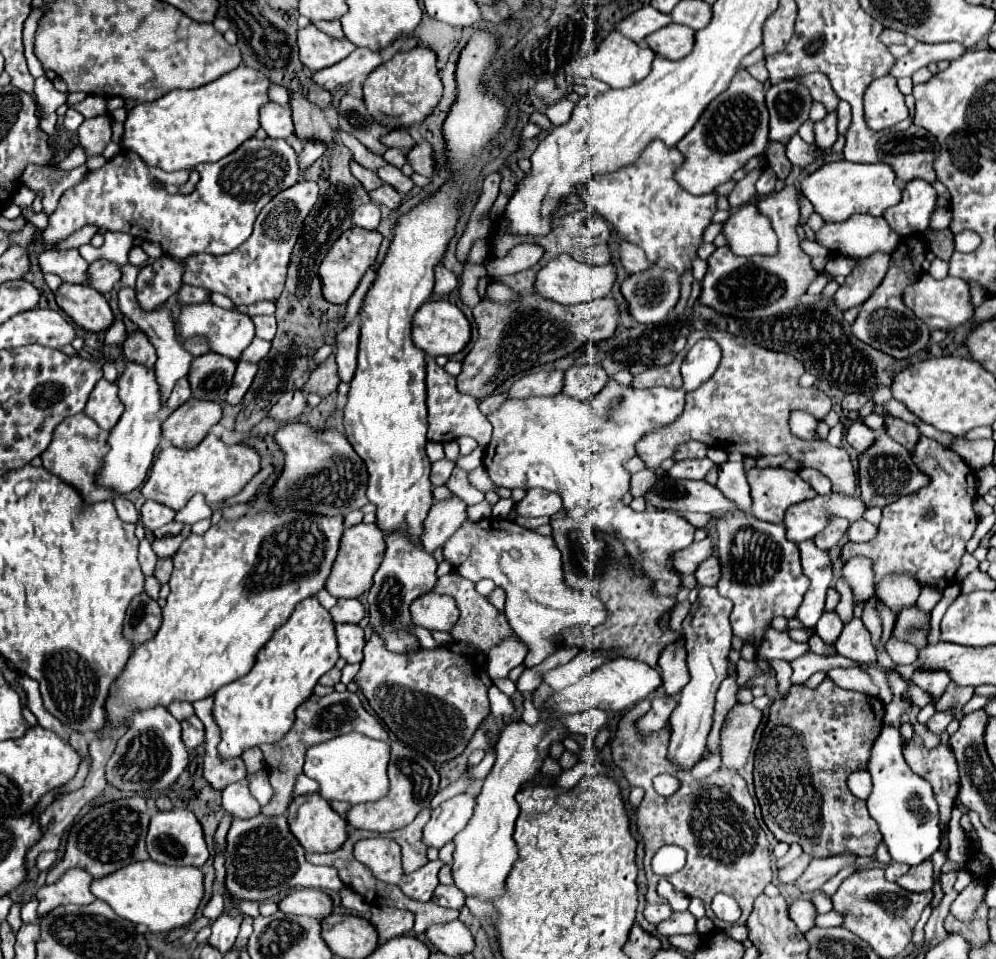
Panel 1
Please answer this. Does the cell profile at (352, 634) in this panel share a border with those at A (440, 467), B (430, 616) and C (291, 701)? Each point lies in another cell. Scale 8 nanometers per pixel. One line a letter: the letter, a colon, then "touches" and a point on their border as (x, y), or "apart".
A: apart
B: apart
C: touches (336, 640)

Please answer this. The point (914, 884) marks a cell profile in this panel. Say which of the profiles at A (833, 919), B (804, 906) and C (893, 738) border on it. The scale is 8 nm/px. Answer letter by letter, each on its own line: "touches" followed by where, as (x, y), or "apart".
A: apart
B: apart
C: touches (920, 863)

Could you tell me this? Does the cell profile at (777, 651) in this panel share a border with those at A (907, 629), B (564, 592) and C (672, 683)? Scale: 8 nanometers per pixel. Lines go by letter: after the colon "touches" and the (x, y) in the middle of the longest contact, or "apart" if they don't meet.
A: apart
B: apart
C: apart

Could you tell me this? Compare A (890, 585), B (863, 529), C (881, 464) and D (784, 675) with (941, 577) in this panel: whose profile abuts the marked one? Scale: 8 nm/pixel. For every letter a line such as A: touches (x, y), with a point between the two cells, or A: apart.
A: touches (902, 574)
B: touches (867, 540)
C: touches (915, 490)
D: apart

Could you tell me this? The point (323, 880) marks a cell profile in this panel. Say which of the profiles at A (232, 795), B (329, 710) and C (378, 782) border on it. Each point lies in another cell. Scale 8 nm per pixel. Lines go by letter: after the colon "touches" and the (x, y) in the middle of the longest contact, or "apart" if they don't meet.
A: touches (246, 817)
B: touches (272, 816)
C: apart

